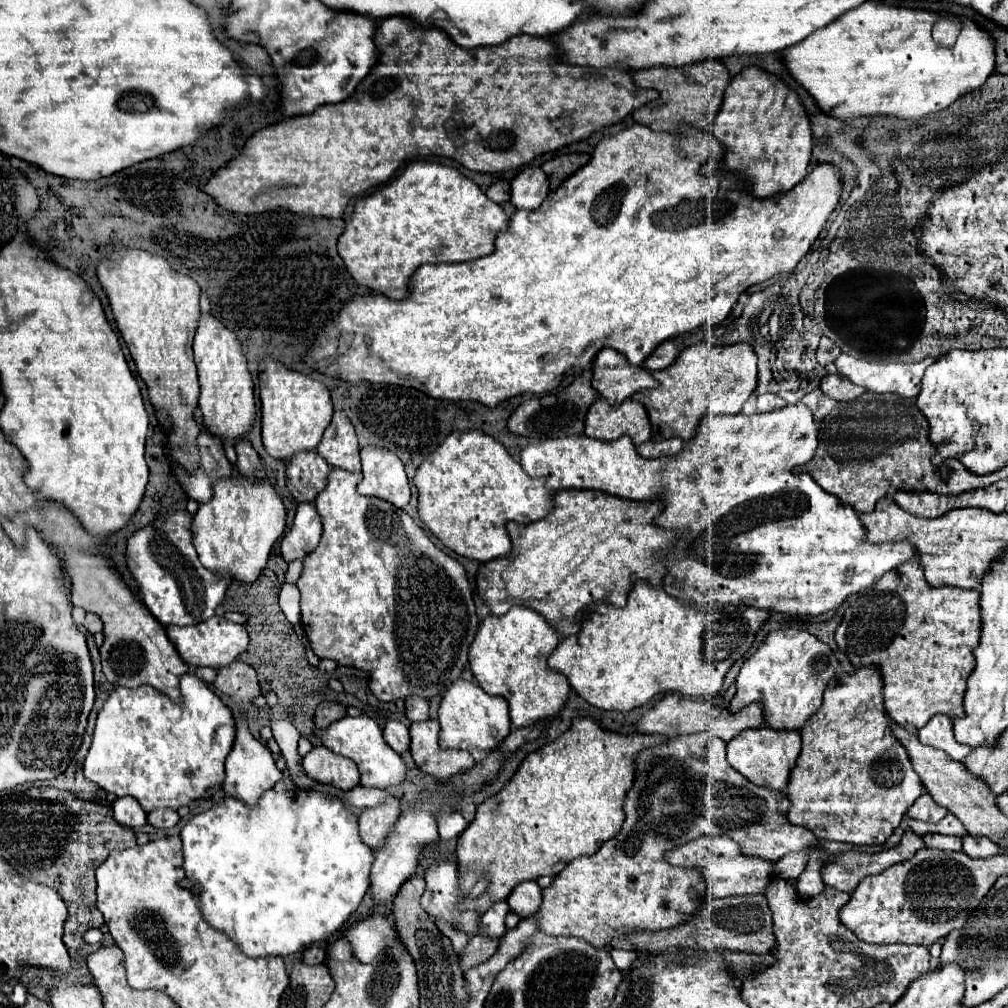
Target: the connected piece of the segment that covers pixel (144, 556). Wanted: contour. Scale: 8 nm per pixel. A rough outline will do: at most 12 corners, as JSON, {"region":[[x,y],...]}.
{"region":[[185,509],[127,541],[161,625],[215,615],[231,583],[201,565]]}

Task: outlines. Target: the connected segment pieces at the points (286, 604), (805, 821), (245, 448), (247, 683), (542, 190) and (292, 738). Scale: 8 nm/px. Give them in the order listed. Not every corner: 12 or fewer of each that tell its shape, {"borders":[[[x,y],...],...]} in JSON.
{"borders":[[[283,583],[279,605],[292,625],[300,624],[300,595]],[[877,665],[801,729],[789,821],[881,845],[923,795]],[[247,439],[235,443],[241,475],[265,477],[259,455]],[[233,661],[213,685],[245,705],[261,695],[255,669]],[[525,167],[511,181],[511,203],[535,211],[549,195],[539,167]],[[289,719],[271,723],[273,737],[291,775],[303,773],[297,763],[301,733]]]}

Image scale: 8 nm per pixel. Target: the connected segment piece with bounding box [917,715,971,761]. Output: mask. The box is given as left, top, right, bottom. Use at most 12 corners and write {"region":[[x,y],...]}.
{"region":[[947,715],[931,717],[917,737],[923,745],[941,749],[963,761],[971,747],[953,737]]}

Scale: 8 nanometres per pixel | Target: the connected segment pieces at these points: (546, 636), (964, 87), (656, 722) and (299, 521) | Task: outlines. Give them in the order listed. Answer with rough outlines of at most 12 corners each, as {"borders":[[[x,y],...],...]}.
{"borders":[[[531,607],[487,615],[469,665],[511,721],[559,715],[561,635]],[[867,1],[783,51],[837,119],[921,119],[995,73],[975,21]],[[665,695],[639,721],[649,735],[709,731],[723,741],[763,725],[759,703],[739,713]],[[299,503],[281,539],[289,563],[309,555],[321,539],[313,503]]]}

